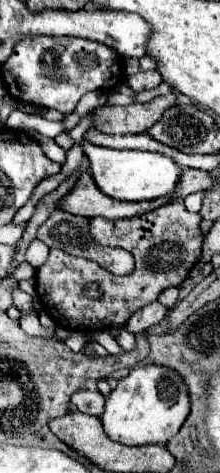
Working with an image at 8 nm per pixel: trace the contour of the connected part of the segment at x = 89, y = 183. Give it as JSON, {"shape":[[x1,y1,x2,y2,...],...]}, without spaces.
{"shape":[[84,172,84,174,80,174,80,180,74,186,74,190,60,202,60,206,70,214,80,214,86,218,102,216,108,220,120,220,120,218,132,218,132,216,140,216,144,212,156,210,172,200,174,200,174,196,166,196,160,200,144,200,140,204,114,200,114,198,106,196,104,192,100,192,100,188,96,188,96,182,92,180,92,176,88,172]]}

